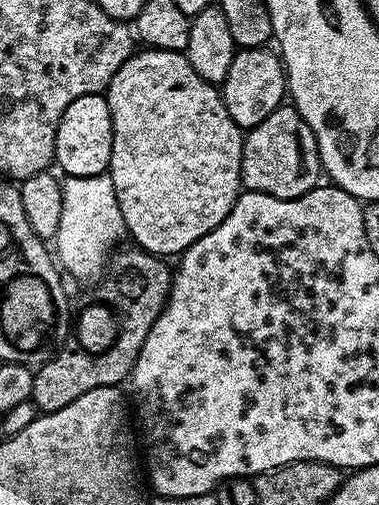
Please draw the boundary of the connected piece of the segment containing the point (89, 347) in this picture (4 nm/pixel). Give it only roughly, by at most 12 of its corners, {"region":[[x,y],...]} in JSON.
{"region":[[117,251],[32,403],[120,386],[162,314],[171,267]]}

